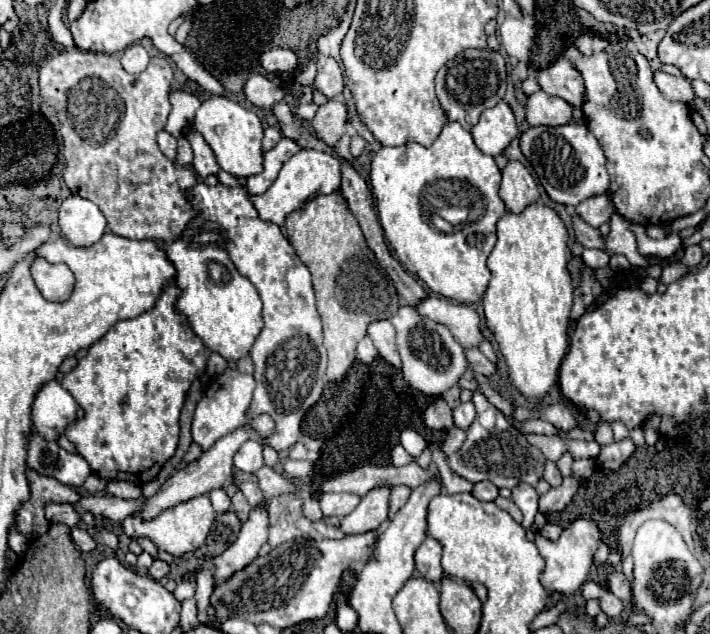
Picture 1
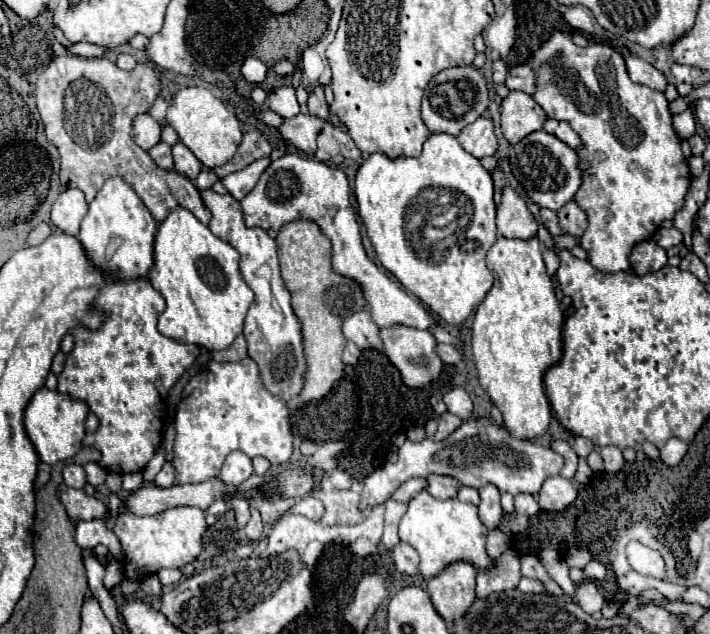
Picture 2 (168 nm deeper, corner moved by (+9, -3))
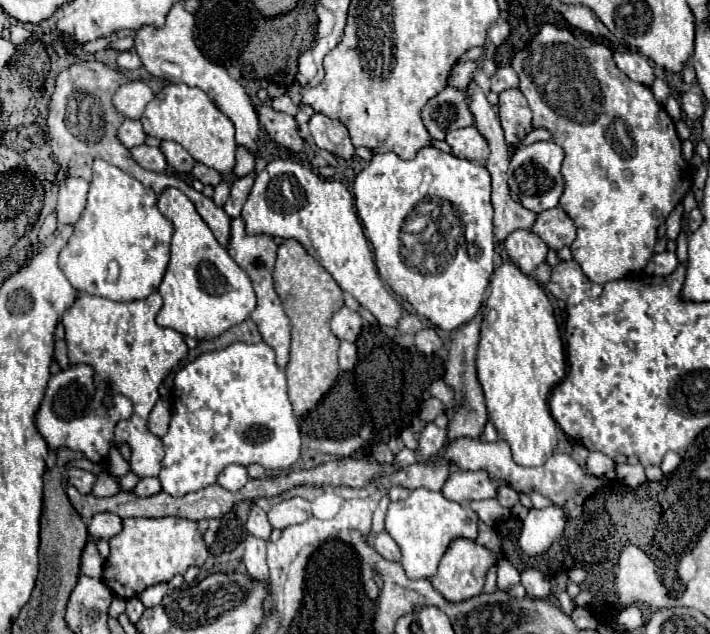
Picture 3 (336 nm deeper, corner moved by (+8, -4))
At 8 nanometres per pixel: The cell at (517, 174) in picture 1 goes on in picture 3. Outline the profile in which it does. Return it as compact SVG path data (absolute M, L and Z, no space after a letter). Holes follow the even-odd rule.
M520 228L520 230L514 230L506 242L506 252L512 260L516 260L516 264L520 264L520 268L528 274L534 272L534 268L546 260L546 254L548 254L548 246L544 244L544 240L534 234L532 230L528 228Z

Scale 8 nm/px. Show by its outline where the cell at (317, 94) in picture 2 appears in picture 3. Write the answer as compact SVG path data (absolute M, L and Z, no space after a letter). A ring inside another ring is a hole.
M316 112L310 122L310 132L314 142L318 144L318 148L324 148L328 152L332 152L334 156L342 156L342 158L350 158L354 156L354 146L350 142L348 130L340 120L332 120L320 112Z

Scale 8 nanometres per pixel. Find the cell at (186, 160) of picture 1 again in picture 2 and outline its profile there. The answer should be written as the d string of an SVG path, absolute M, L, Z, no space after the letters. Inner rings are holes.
M157 143L155 147L151 147L149 157L155 161L157 167L161 169L173 169L173 157L171 157L171 147L167 143Z

